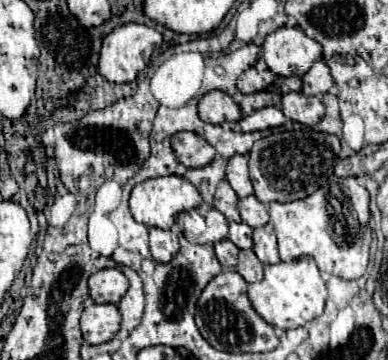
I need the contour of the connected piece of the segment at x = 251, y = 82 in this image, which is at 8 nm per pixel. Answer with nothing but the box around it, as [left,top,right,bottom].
[237,68,277,94]

